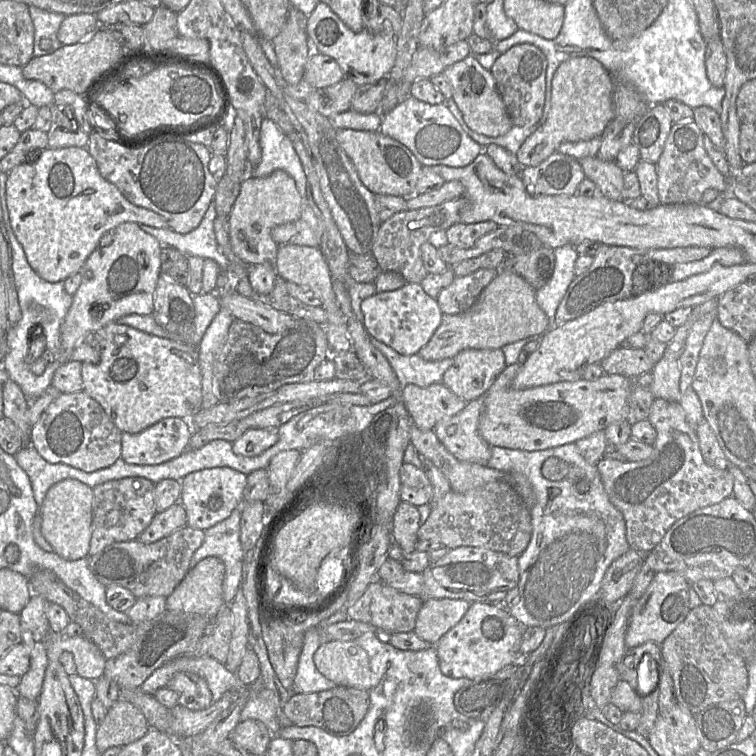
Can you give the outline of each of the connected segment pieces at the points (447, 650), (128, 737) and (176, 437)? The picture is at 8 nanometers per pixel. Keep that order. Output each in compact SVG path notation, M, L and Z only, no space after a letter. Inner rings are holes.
M473 602L461 620L435 644L442 673L450 678L481 679L522 659L523 626L501 605Z
M118 699L108 712L96 731L96 747L102 754L108 748L124 747L149 731L149 726L142 711L127 701Z
M169 417L140 433L123 433L121 459L135 465L167 462L188 448L193 432L188 419Z

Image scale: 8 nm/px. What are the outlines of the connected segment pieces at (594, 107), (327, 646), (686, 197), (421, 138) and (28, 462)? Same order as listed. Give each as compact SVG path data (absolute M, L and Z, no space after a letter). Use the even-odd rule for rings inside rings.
M576 56L562 62L551 81L550 110L543 125L520 146L516 158L522 167L540 164L564 142L578 142L600 136L614 118L614 77L598 60Z
M327 641L316 650L313 660L317 670L339 686L372 689L369 656L356 641Z
M693 120L672 125L663 152L655 164L660 204L701 204L702 195L709 188L730 195L730 184L709 157L703 137L702 130Z
M411 95L383 117L377 113L363 114L349 109L328 117L338 129L380 131L406 146L422 166L446 165L463 167L470 164L484 147L472 140L462 129L444 103L431 105Z
M28 444L24 445L14 456L18 465L29 476L34 498L39 507L55 481L78 477L72 474L85 472L67 464L50 463Z

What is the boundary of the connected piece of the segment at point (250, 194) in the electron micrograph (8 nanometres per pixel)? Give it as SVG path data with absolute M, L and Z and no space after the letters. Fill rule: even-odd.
M283 170L266 177L246 174L239 195L229 213L229 234L232 250L248 265L274 262L279 245L272 239L272 229L280 224L300 219L302 198L293 178Z

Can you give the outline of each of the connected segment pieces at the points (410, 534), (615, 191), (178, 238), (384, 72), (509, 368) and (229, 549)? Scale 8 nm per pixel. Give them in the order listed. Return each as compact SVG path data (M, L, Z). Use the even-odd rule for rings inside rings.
M401 501L392 519L393 543L398 544L405 553L414 551L420 525L418 508L408 502Z
M598 157L578 159L585 178L597 186L599 193L611 200L623 201L622 188L624 173L615 161L604 161Z
M212 201L200 224L189 233L180 234L170 228L155 228L145 224L139 224L139 227L155 237L162 246L176 248L186 256L212 259L221 267L221 270L225 271L230 262L219 249L215 239L216 216L215 204Z
M318 2L307 17L306 32L313 51L332 57L340 66L344 77L357 86L373 84L386 78L395 63L397 54L395 37L372 34L366 29L354 32L324 2Z
M517 363L507 365L483 396L484 409L478 430L491 447L545 450L575 443L612 423L629 418L628 397L635 379L604 374L592 381L581 378L515 390L511 383L520 367Z
M236 508L225 520L204 531L202 545L195 551L190 569L206 557L217 557L225 565L223 598L230 604L242 582L244 550L240 541L241 509Z

